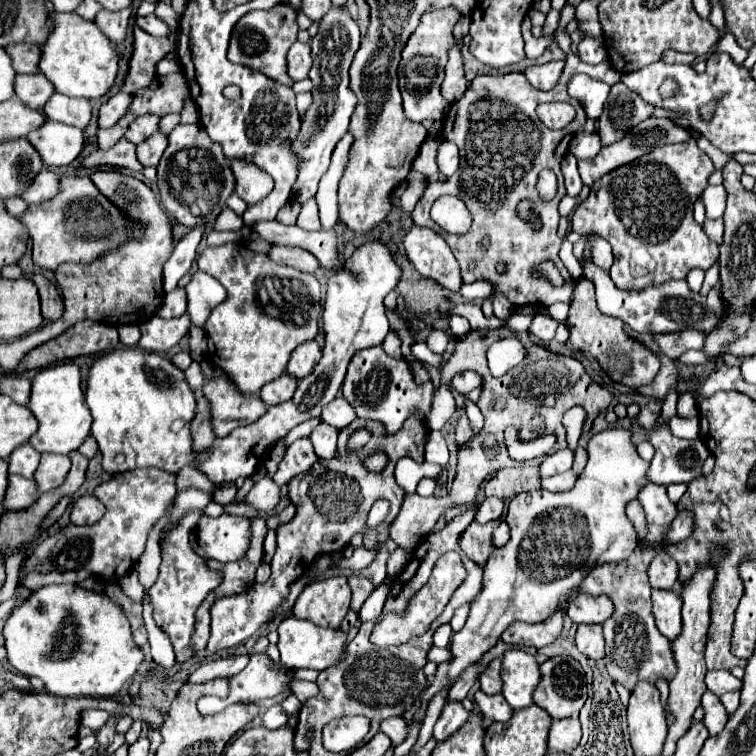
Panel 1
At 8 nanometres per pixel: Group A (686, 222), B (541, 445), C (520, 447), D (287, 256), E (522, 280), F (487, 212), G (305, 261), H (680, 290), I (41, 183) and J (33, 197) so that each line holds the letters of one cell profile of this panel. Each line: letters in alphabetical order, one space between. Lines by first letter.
A
B C
D G
E F
H
I J

